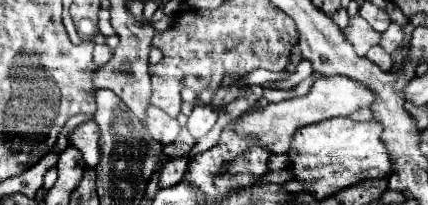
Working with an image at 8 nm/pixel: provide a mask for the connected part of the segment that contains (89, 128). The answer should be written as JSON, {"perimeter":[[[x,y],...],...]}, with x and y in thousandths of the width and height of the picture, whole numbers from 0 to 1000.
{"perimeter":[[[201,590],[173,620],[159,649],[159,707],[182,717],[182,737],[192,737],[192,776],[206,815],[229,805],[234,746],[229,746],[229,698],[224,698],[224,600],[220,590]]]}

